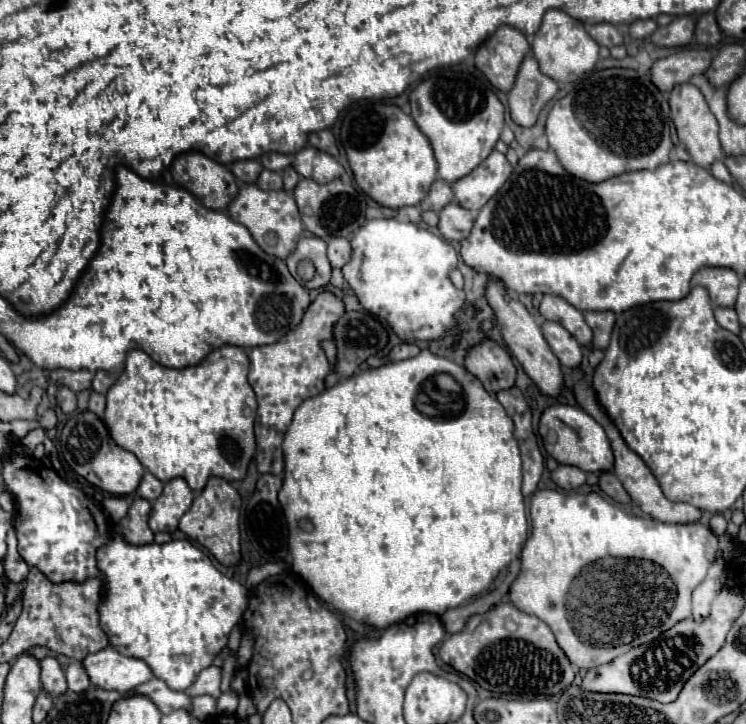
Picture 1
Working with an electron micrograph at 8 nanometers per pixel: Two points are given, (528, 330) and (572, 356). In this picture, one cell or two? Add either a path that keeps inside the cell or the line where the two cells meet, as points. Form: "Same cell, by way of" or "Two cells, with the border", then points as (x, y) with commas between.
Two cells, with the border (540, 322), (544, 338), (550, 345), (550, 348), (552, 348), (552, 352), (558, 357), (563, 368)

